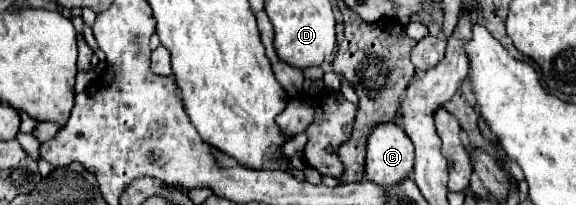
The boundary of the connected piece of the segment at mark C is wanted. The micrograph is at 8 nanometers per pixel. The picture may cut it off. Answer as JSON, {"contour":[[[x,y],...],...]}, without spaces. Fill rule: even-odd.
{"contour":[[[396,123],[374,127],[368,139],[366,177],[382,187],[404,181],[414,169],[414,145]]]}

